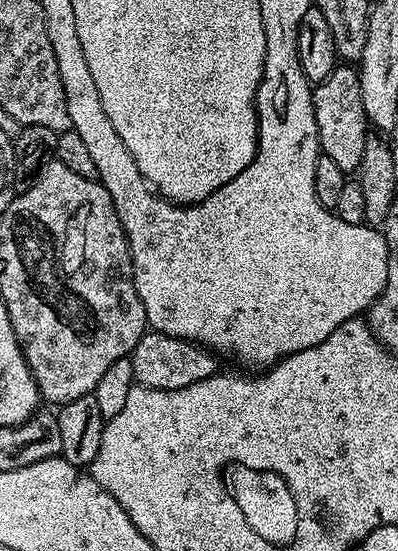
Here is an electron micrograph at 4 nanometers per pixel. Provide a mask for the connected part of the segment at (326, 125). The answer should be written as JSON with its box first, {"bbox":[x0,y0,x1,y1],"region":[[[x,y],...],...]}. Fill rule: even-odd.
{"bbox":[313,63,368,174],"region":[[[342,63],[335,67],[328,79],[313,86],[316,131],[321,156],[332,159],[340,171],[357,174],[360,159],[364,159],[364,143],[368,136],[368,122],[364,111],[364,99],[360,99],[360,79],[357,68]]]}

